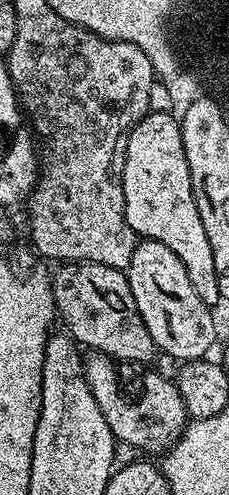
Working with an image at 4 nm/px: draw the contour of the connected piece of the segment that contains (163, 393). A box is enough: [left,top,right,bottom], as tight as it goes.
[84,352,190,453]

